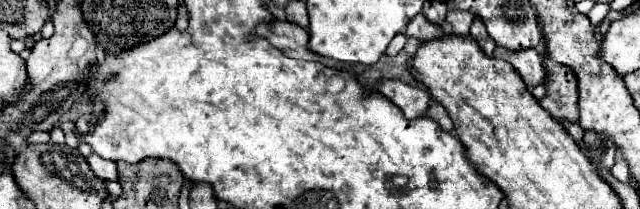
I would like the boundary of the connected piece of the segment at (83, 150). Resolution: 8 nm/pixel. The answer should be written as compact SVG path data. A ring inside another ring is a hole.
M81 143L77 149L85 157L85 161L89 163L89 167L93 169L95 177L101 177L103 181L117 181L117 165L113 161L107 161L103 157L99 157L93 151L93 147L87 145L87 143Z

